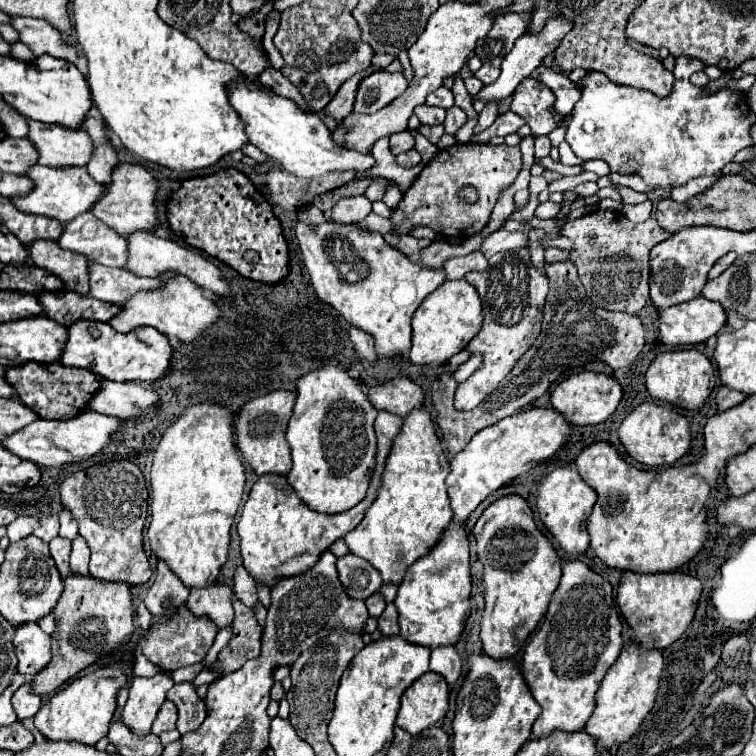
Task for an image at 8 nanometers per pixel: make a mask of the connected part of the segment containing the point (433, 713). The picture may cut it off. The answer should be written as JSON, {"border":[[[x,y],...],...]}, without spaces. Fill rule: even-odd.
{"border":[[[426,672],[402,694],[396,724],[410,734],[420,734],[428,726],[442,720],[446,712],[448,682],[436,672]]]}

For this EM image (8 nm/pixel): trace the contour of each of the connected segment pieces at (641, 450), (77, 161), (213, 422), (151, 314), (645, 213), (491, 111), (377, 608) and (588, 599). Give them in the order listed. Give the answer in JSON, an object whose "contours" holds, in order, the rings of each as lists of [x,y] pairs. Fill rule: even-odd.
{"contours":[[[[644,402],[634,408],[618,428],[618,438],[624,444],[628,456],[646,466],[672,466],[690,448],[690,424],[688,420],[664,406]]],[[[28,120],[30,142],[40,152],[38,164],[50,168],[86,166],[92,158],[92,138],[84,130],[62,130],[62,126],[42,126]]],[[[210,402],[192,406],[174,422],[162,436],[150,470],[152,486],[152,512],[148,526],[148,540],[152,552],[168,564],[168,568],[180,578],[186,588],[204,588],[214,582],[228,558],[230,528],[234,514],[240,506],[244,492],[244,468],[236,454],[234,442],[234,416],[226,414],[220,406],[210,406]]],[[[176,276],[164,282],[160,296],[158,294],[136,294],[136,298],[130,298],[130,302],[124,304],[122,314],[118,314],[118,318],[114,318],[110,326],[124,334],[136,328],[152,326],[164,336],[176,336],[182,342],[194,342],[198,336],[202,336],[206,328],[214,326],[218,318],[220,318],[220,308],[216,306],[216,302],[212,298],[206,298],[202,288],[194,286],[194,282],[190,282],[188,278]]],[[[646,200],[646,202],[642,202],[642,204],[624,204],[622,206],[622,214],[626,216],[626,218],[630,218],[630,222],[644,222],[644,220],[648,220],[650,218],[650,214],[652,214],[652,202],[650,200]]],[[[496,100],[486,102],[484,110],[482,110],[482,112],[480,112],[480,116],[478,116],[478,124],[476,124],[474,132],[478,134],[478,132],[486,130],[486,128],[488,128],[496,118],[498,118],[498,114],[500,114],[500,102],[496,102]]],[[[376,592],[376,594],[372,594],[370,598],[366,598],[366,608],[368,608],[368,614],[370,614],[372,618],[378,618],[378,616],[384,612],[384,608],[386,608],[386,602],[384,602],[382,594]]],[[[564,562],[562,564],[562,580],[556,588],[548,612],[544,616],[542,626],[530,638],[524,648],[522,658],[522,676],[534,696],[534,700],[542,706],[540,716],[534,722],[532,734],[534,738],[546,738],[556,730],[562,732],[578,732],[584,730],[584,724],[592,716],[594,710],[594,694],[606,676],[608,668],[616,662],[622,652],[622,622],[612,604],[612,586],[602,580],[600,574],[592,572],[584,562]]]]}

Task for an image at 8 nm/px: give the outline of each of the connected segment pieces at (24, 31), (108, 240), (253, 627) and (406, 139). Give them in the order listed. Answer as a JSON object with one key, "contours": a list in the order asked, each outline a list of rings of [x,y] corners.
{"contours":[[[[12,18],[12,26],[20,32],[20,40],[32,48],[36,56],[50,54],[54,58],[64,58],[68,62],[78,60],[78,52],[72,44],[64,42],[60,32],[40,18]]],[[[92,212],[80,214],[74,222],[68,222],[58,244],[90,258],[90,262],[96,264],[104,264],[110,268],[126,266],[128,240],[108,228],[102,220],[96,220]]],[[[238,598],[232,600],[234,604],[234,622],[232,622],[232,638],[228,646],[218,654],[216,666],[212,668],[214,674],[224,676],[238,668],[242,668],[248,660],[260,656],[260,636],[262,628],[256,622],[256,616],[238,602]]],[[[404,130],[404,132],[398,132],[398,134],[392,134],[390,136],[390,152],[394,156],[406,152],[406,150],[412,150],[414,148],[414,134]]]]}

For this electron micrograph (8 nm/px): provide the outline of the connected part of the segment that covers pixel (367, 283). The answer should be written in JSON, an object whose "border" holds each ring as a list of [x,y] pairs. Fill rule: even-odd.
{"border":[[[298,222],[296,238],[318,298],[338,310],[352,326],[372,334],[380,358],[394,358],[408,352],[412,314],[420,302],[446,280],[444,268],[414,264],[400,250],[388,246],[382,234],[368,232],[354,224],[324,222],[310,226]]]}

